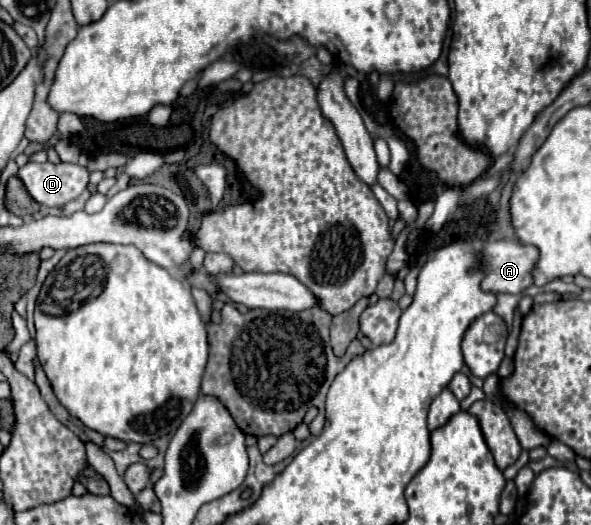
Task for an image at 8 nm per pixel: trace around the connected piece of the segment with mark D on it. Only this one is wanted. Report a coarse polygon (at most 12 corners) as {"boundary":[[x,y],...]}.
{"boundary":[[26,163],[18,179],[36,203],[62,207],[88,187],[90,171]]}

